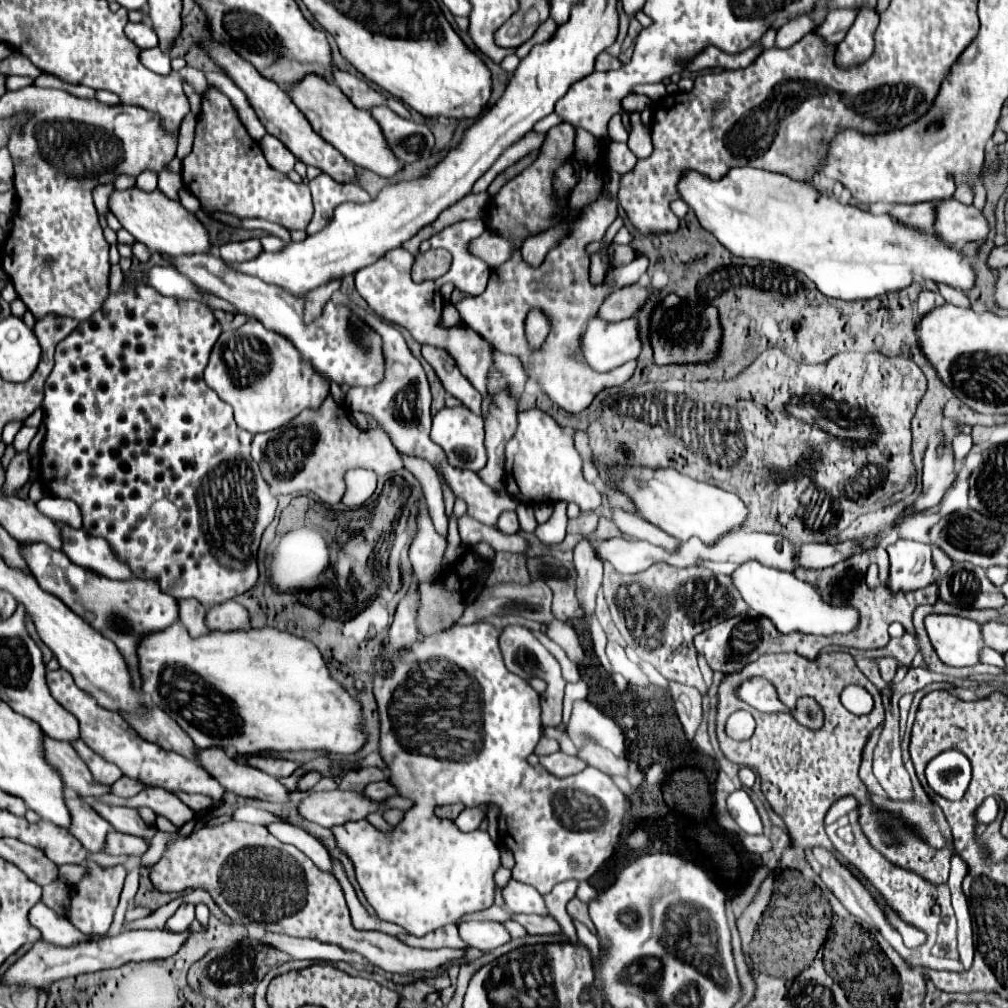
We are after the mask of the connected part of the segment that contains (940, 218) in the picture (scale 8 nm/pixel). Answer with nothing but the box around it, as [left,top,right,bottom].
[935,199,989,243]

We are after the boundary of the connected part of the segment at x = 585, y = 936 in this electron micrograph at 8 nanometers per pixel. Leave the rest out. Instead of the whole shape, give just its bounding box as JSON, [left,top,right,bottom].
[573,920,599,964]

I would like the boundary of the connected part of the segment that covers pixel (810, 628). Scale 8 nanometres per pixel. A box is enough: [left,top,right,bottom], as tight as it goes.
[731,561,857,635]

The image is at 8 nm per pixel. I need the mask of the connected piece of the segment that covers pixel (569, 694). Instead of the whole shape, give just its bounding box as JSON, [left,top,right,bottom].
[562,679,588,727]

